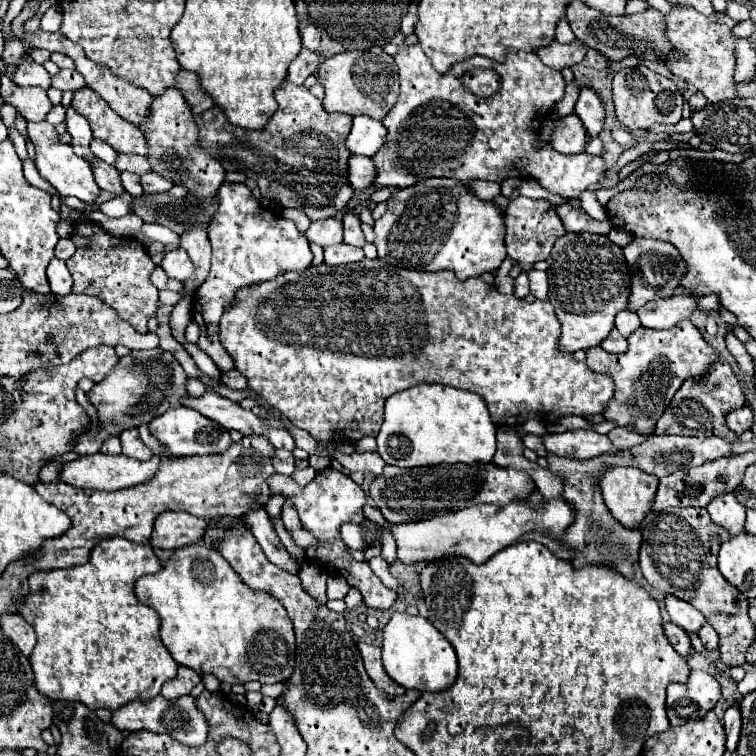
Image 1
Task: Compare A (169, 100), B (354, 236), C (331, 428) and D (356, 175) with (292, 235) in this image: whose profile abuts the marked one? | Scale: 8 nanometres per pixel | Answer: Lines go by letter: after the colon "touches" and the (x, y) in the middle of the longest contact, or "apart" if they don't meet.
A: touches (218, 187)
B: apart
C: touches (234, 301)
D: apart

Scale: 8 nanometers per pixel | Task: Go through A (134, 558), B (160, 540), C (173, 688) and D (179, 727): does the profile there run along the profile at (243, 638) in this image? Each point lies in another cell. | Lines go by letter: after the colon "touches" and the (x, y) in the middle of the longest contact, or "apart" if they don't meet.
A: touches (156, 614)
B: touches (187, 544)
C: touches (190, 668)
D: apart

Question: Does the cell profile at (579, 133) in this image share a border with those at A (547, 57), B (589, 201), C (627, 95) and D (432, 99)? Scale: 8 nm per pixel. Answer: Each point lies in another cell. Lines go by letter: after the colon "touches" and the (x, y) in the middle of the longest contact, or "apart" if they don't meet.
A: apart
B: apart
C: apart
D: touches (563, 152)

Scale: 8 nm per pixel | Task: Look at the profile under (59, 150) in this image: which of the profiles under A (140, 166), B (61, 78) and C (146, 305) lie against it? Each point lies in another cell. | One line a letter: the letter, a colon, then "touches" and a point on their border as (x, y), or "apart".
A: apart
B: apart
C: touches (95, 200)

